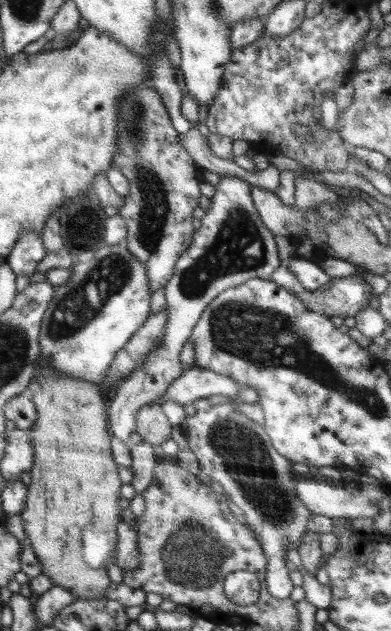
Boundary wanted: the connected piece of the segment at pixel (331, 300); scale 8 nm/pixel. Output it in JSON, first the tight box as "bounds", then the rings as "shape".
{"bounds":[270,265,375,319],"shape":[[[279,265],[278,269],[270,276],[270,278],[276,285],[282,286],[285,290],[289,290],[291,294],[295,294],[303,304],[305,308],[309,308],[311,311],[317,312],[317,314],[323,314],[327,317],[342,317],[343,319],[355,317],[359,315],[359,312],[363,309],[370,307],[370,302],[375,297],[373,294],[373,288],[371,284],[367,283],[359,275],[350,275],[343,278],[332,278],[328,283],[321,285],[321,288],[315,291],[306,290],[306,288],[295,278],[289,265]]]}

